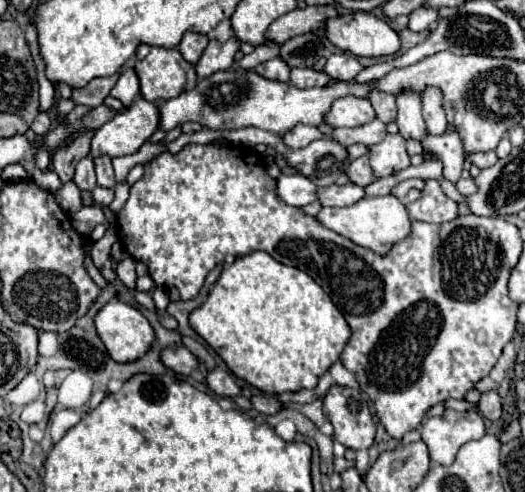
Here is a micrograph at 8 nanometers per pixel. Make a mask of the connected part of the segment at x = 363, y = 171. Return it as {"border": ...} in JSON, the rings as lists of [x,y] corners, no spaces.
{"border":[[[369,154],[353,160],[351,166],[349,166],[349,170],[347,170],[347,176],[351,178],[351,182],[355,182],[355,184],[359,184],[359,186],[369,186],[369,184],[373,184],[373,182],[377,180],[377,176],[375,176],[373,170],[371,170]]]}

